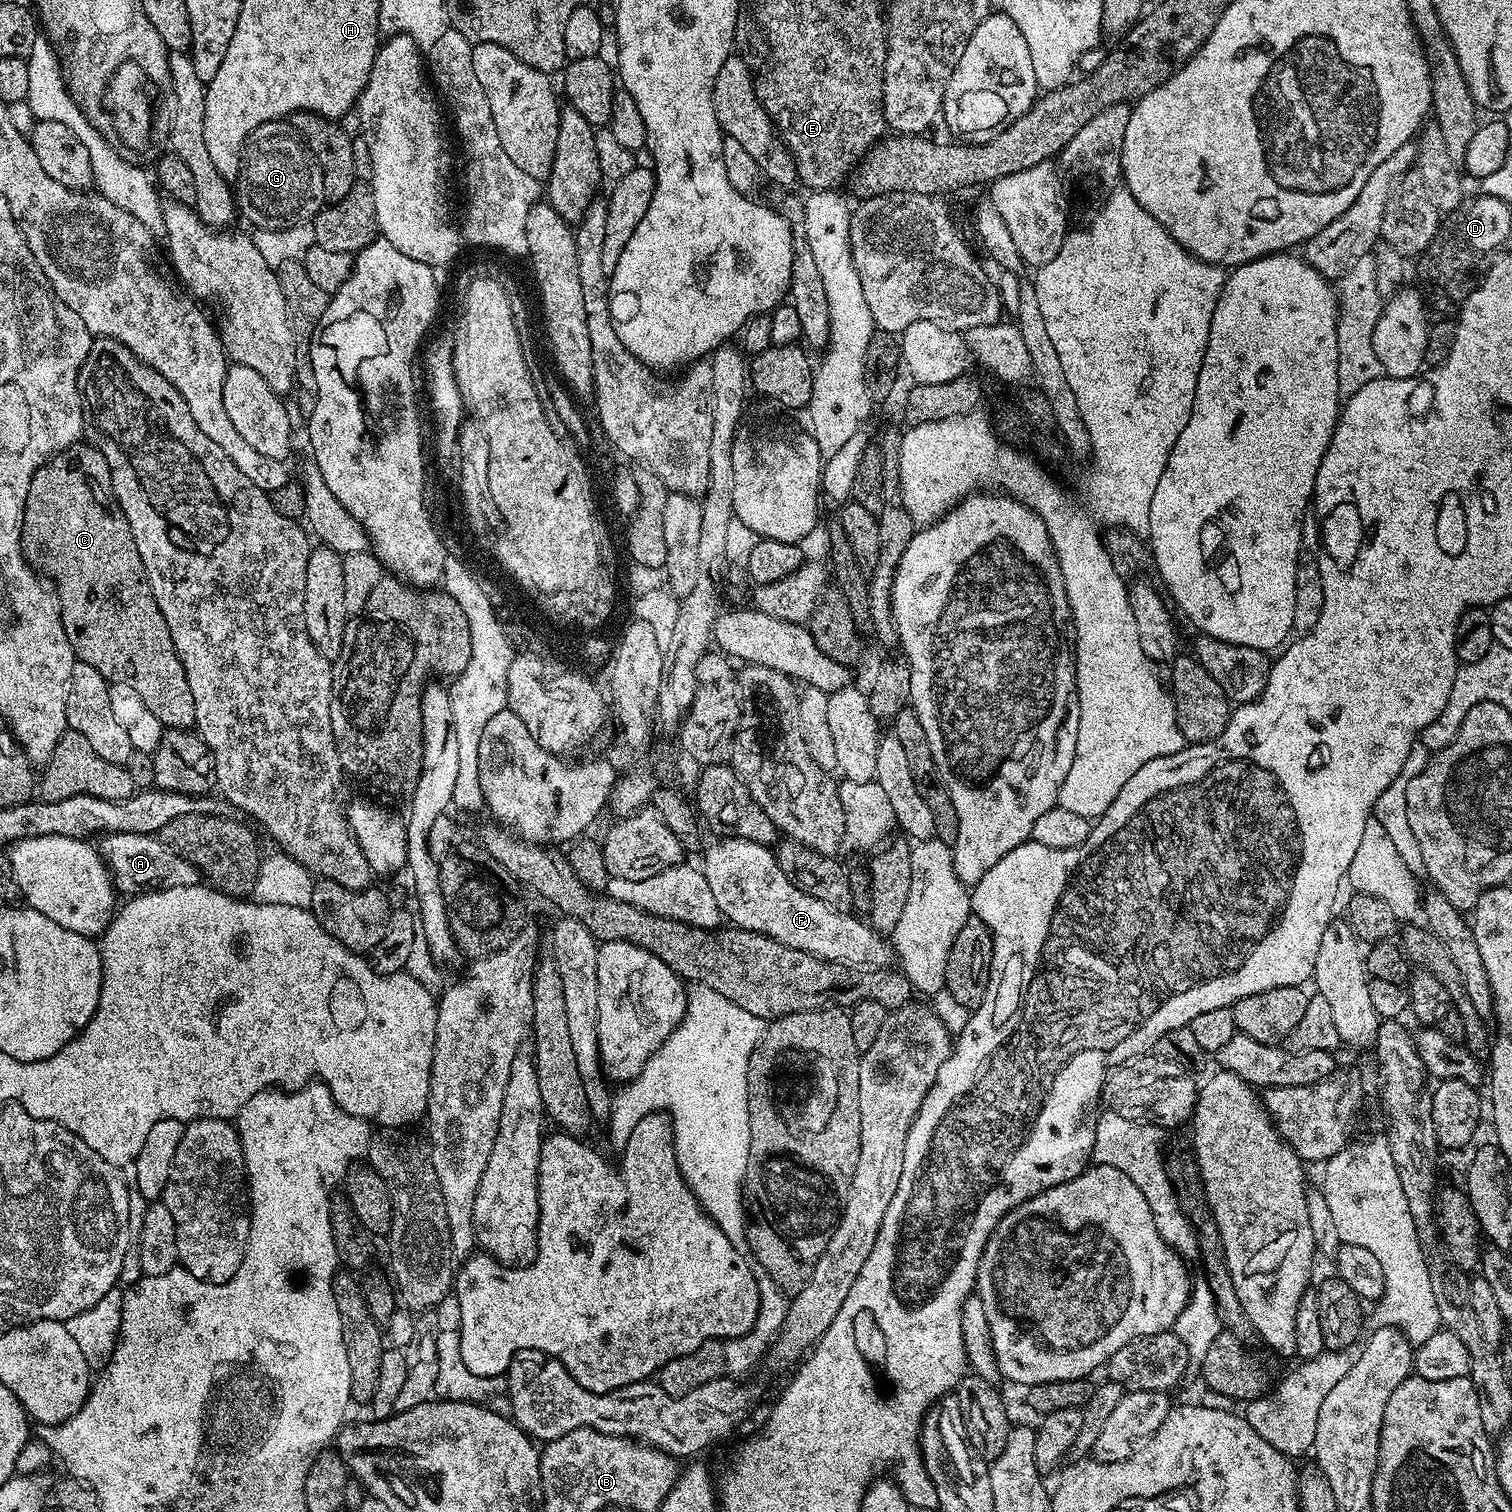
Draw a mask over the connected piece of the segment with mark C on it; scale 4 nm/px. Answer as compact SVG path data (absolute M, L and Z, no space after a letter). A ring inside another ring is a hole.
M71 444L47 460L34 478L30 478L30 490L26 490L24 503L20 548L24 551L24 561L54 585L55 594L60 599L62 626L66 630L73 657L97 668L109 682L124 682L130 686L138 698L146 702L154 718L164 724L165 729L191 729L196 723L196 715L194 694L190 694L186 670L174 650L170 626L166 626L166 618L162 618L162 610L158 610L158 602L142 566L142 554L138 554L138 546L134 546L130 522L126 522L120 503L112 494L106 458L102 458L93 444Z

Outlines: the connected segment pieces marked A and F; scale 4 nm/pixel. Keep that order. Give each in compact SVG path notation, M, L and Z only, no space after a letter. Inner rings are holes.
M110 833L99 842L100 857L108 865L117 893L139 894L154 892L160 887L173 888L201 883L202 877L197 868L165 847L155 835Z
M737 836L720 838L704 852L702 871L706 882L710 882L710 891L714 894L714 902L718 902L721 917L729 925L745 928L763 936L774 938L794 950L802 950L811 956L823 960L833 960L839 964L851 964L866 968L887 968L893 963L893 945L881 933L874 931L871 923L859 920L851 911L839 912L811 897L793 884L792 877L779 868L776 853L767 844L750 842Z

